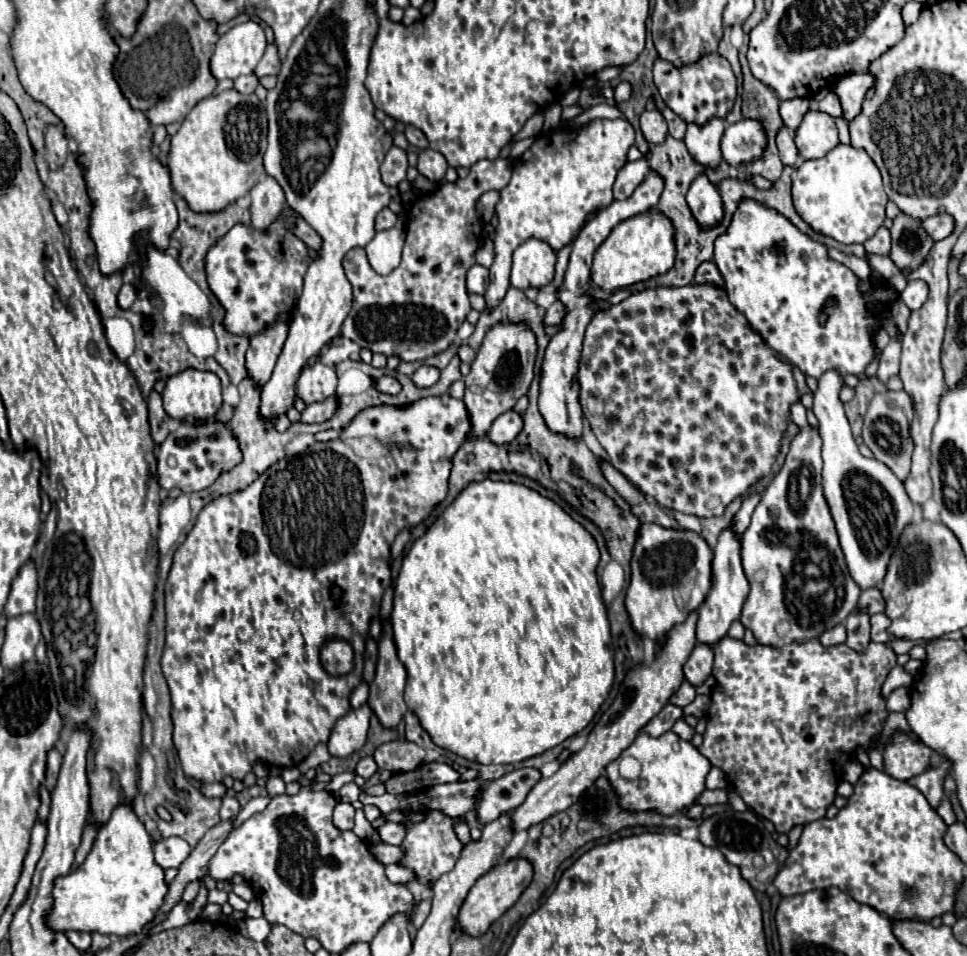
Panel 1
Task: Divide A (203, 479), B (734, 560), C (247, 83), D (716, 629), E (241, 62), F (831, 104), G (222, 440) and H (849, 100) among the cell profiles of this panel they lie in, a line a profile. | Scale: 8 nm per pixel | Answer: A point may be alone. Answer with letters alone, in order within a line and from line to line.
A G
B D
C
E
F
H

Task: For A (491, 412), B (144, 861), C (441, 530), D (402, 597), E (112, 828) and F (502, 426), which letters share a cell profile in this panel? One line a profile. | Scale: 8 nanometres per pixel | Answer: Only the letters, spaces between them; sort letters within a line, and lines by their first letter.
A
B E
C D
F

